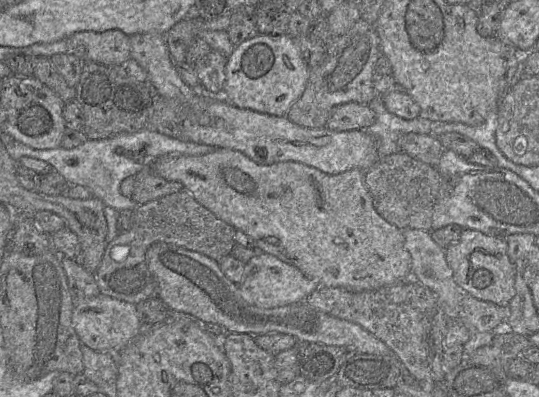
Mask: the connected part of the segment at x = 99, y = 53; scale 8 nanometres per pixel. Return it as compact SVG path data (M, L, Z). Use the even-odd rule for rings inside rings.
M121 30L77 32L67 42L69 52L82 61L117 66L131 58L130 36Z

